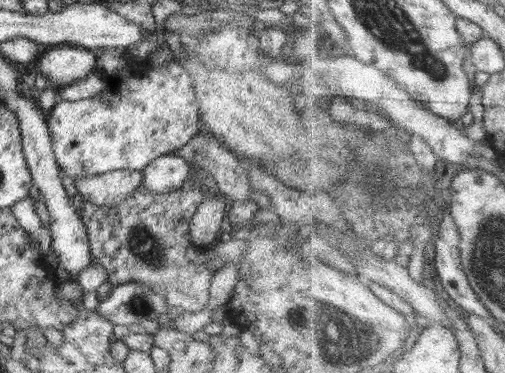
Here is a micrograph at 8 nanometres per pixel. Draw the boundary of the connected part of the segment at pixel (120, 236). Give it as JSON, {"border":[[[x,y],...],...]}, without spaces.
{"border":[[[141,184],[116,206],[84,202],[82,218],[87,227],[92,260],[108,271],[112,286],[136,283],[163,294],[169,313],[156,318],[159,329],[172,329],[173,320],[183,312],[204,309],[209,301],[212,275],[226,265],[211,266],[213,248],[219,239],[210,245],[196,245],[190,240],[190,220],[203,198],[198,184],[188,191],[179,189],[164,194],[154,194]]]}

